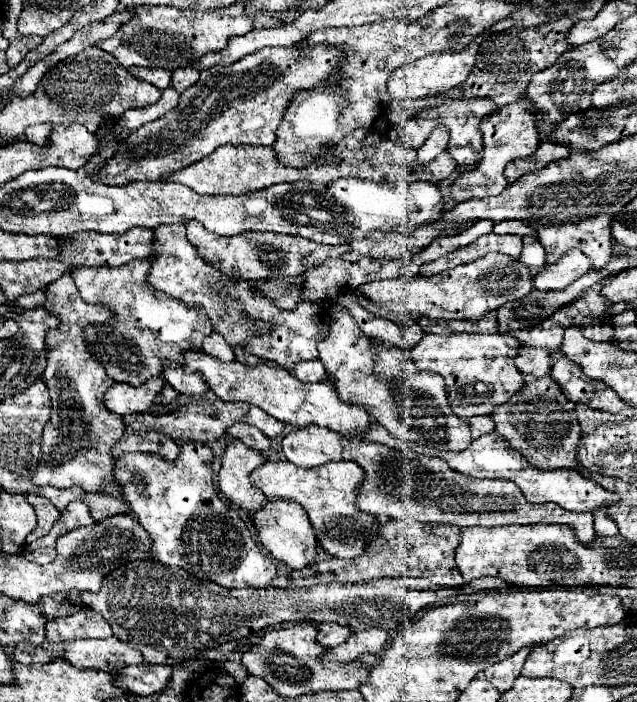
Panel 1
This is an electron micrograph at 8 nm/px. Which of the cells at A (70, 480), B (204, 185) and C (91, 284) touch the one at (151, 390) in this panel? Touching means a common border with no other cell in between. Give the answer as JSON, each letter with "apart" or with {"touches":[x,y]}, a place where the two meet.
{"A":{"touches":[106,406]},"B":"apart","C":{"touches":[138,384]}}

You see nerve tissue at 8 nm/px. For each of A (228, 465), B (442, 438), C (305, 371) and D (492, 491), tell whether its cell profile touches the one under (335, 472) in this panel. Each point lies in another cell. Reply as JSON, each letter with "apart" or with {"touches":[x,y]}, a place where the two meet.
{"A":{"touches":[252,483]},"B":"apart","C":"apart","D":{"touches":[341,460]}}

